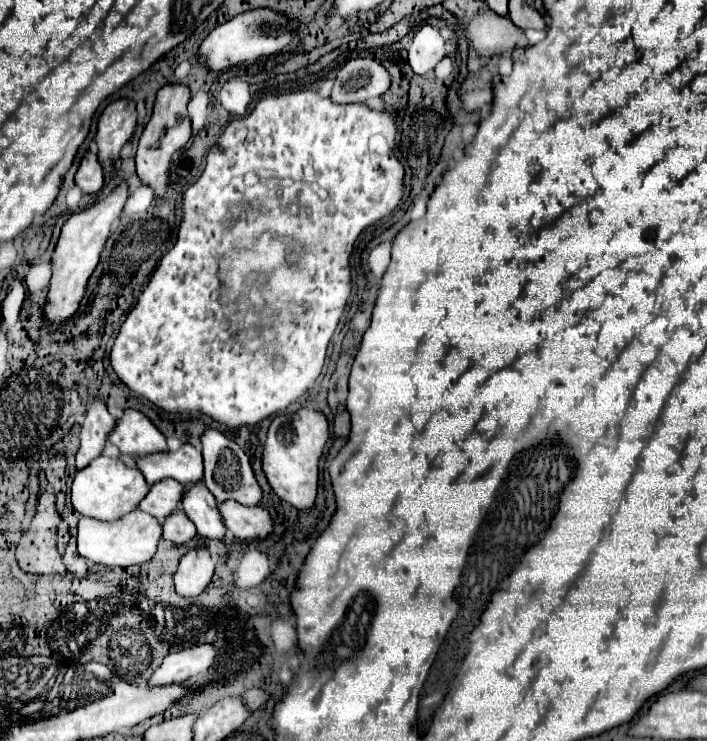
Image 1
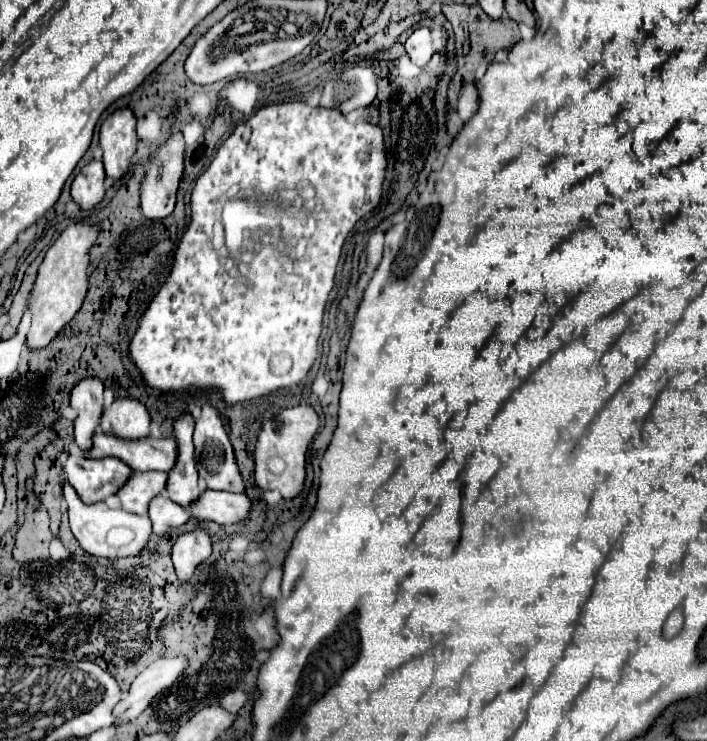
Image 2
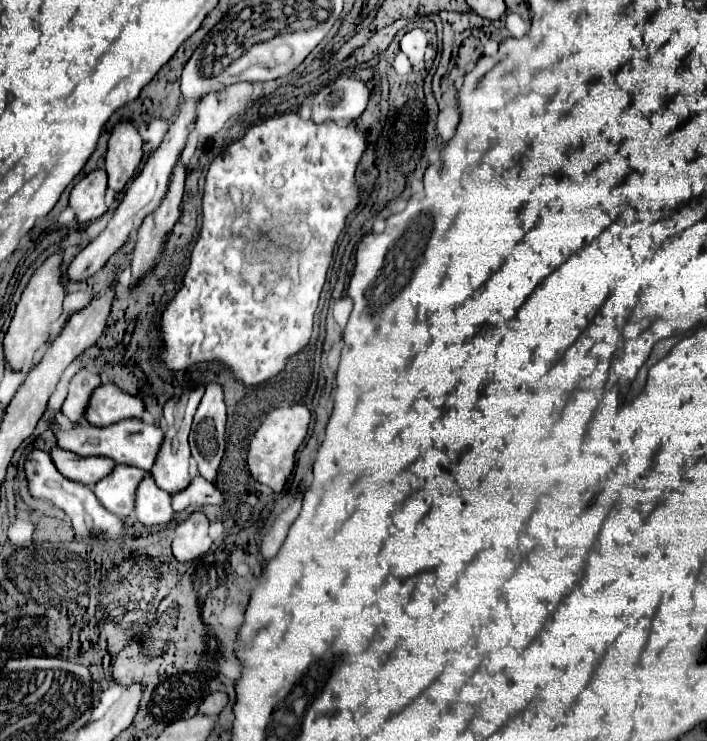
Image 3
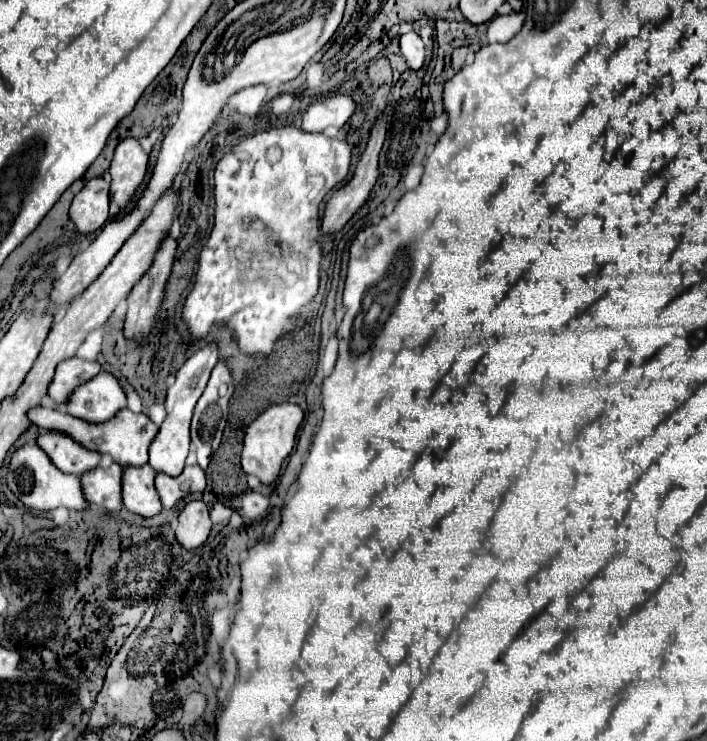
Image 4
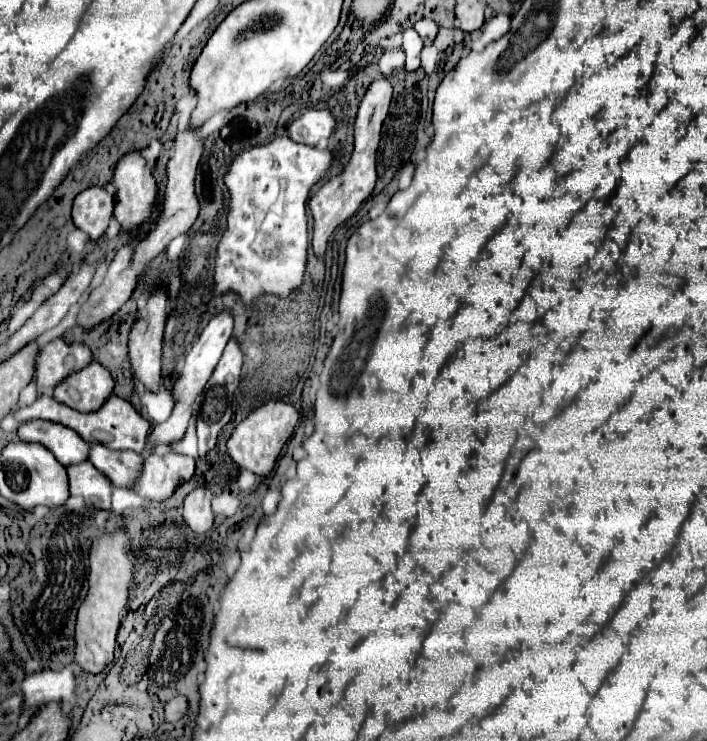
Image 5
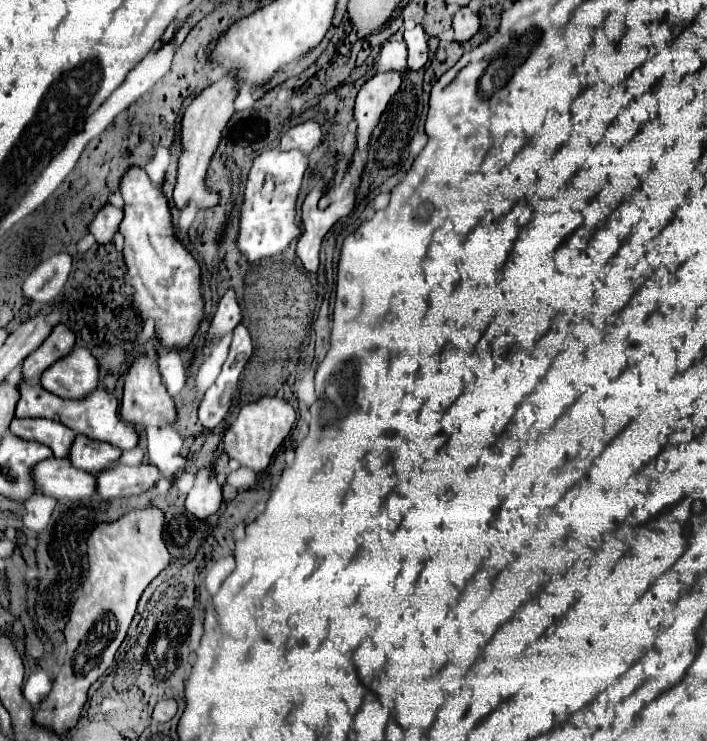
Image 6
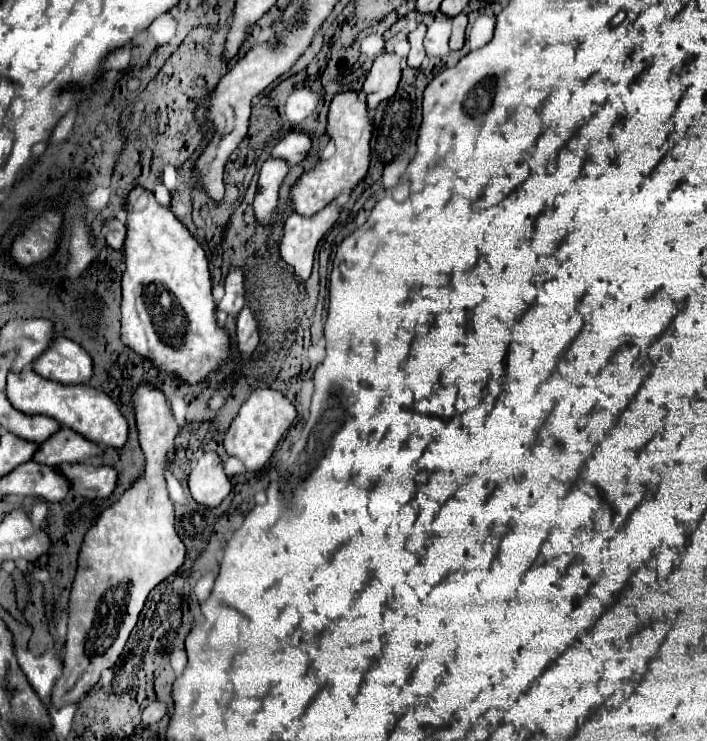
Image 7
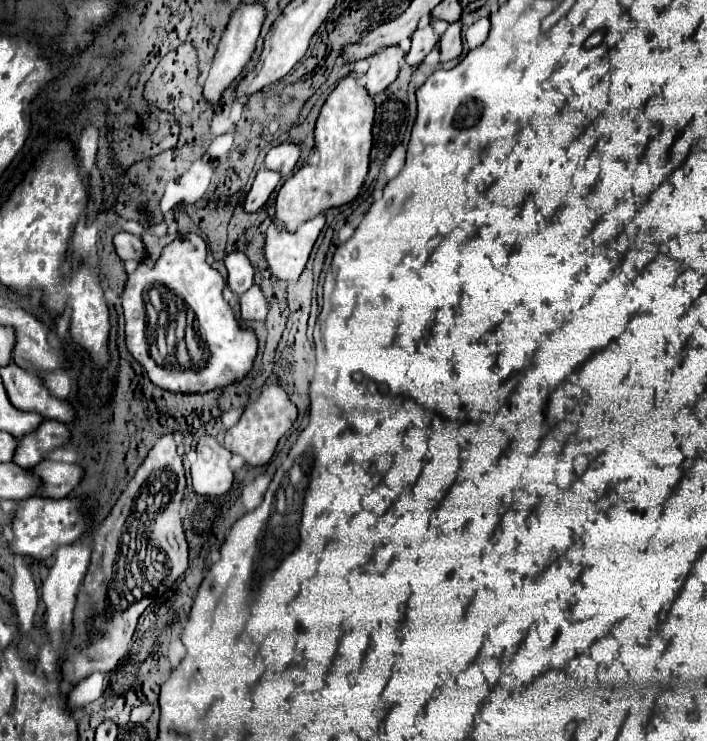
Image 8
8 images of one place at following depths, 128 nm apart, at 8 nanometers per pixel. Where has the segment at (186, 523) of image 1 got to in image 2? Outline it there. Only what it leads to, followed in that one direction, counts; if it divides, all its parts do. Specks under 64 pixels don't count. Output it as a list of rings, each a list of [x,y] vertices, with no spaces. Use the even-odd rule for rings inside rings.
[[[158,496],[150,504],[150,520],[154,526],[154,534],[164,536],[170,530],[182,528],[192,518],[190,512],[186,512],[180,504],[168,500],[168,496]]]

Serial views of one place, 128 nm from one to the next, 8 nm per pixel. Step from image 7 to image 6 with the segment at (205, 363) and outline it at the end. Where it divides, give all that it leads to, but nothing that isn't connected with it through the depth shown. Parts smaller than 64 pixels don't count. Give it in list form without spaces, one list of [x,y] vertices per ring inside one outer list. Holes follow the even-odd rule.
[[[128,168],[120,180],[120,194],[124,198],[124,220],[122,210],[104,204],[94,214],[88,230],[96,242],[112,242],[114,232],[120,226],[124,234],[124,260],[128,266],[128,286],[134,288],[134,308],[142,320],[156,322],[156,338],[164,346],[186,348],[198,330],[204,316],[204,302],[200,292],[200,264],[198,260],[176,240],[168,200],[162,190],[148,178],[144,168]]]

